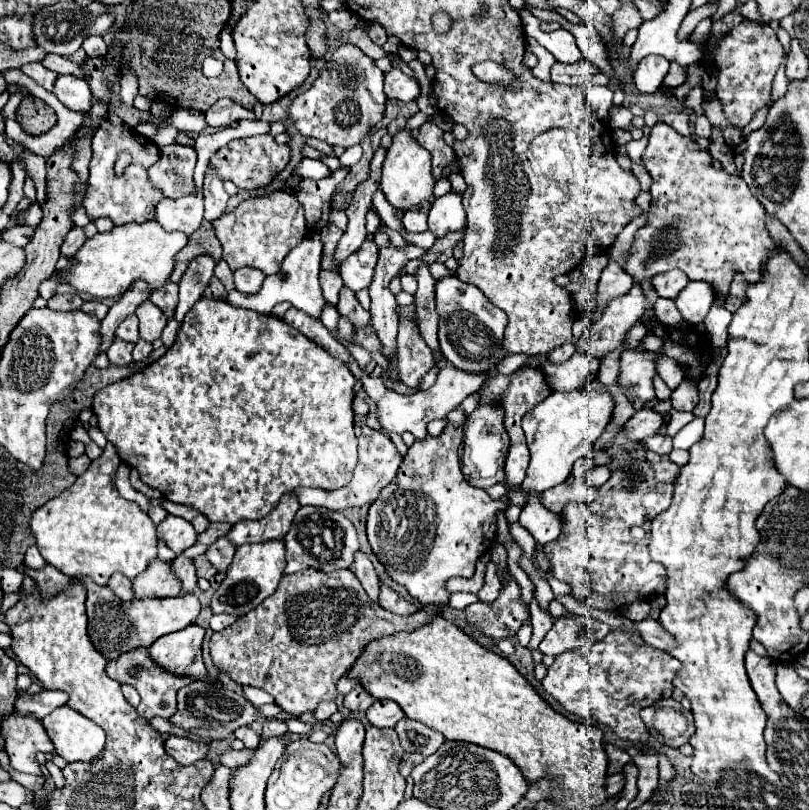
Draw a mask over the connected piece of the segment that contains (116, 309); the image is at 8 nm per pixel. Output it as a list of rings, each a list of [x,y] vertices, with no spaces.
[[[137,281],[137,285],[121,295],[121,299],[109,309],[107,317],[101,321],[101,347],[99,353],[105,353],[111,343],[115,341],[115,329],[121,325],[121,321],[127,315],[133,315],[135,309],[149,297],[149,289],[143,285],[143,281]]]

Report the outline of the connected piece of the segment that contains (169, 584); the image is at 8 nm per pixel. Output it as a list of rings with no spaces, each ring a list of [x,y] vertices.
[[[153,559],[145,573],[133,581],[133,593],[137,599],[143,597],[177,597],[181,593],[181,581],[175,577],[171,563]]]

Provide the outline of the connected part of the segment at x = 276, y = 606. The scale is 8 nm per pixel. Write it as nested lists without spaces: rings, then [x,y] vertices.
[[[305,569],[293,575],[283,575],[277,591],[261,605],[257,605],[257,609],[239,617],[237,623],[233,623],[231,627],[213,633],[209,649],[213,663],[219,667],[219,671],[227,673],[239,685],[267,691],[275,697],[275,703],[285,713],[299,717],[305,711],[313,711],[321,701],[333,701],[337,697],[339,677],[351,669],[351,665],[371,641],[427,625],[439,615],[439,609],[441,605],[425,605],[415,615],[395,615],[369,601],[353,571],[343,569],[321,573],[317,569]]]

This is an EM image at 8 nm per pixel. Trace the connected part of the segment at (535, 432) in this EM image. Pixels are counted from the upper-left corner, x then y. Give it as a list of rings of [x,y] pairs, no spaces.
[[[589,383],[573,391],[553,391],[545,401],[525,413],[521,427],[531,453],[531,463],[523,481],[523,489],[529,489],[529,493],[543,493],[553,485],[561,485],[561,481],[569,477],[573,463],[591,453],[593,443],[613,417],[613,407],[613,397],[601,387]]]

